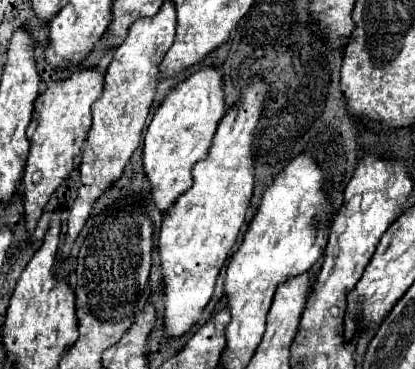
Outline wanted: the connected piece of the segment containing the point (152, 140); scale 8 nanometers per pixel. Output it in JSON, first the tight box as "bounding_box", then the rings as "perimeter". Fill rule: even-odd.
{"bounding_box":[144,66,226,212],"perimeter":[[[216,66],[192,72],[184,82],[170,88],[144,136],[144,170],[152,184],[152,196],[162,212],[168,212],[176,198],[192,186],[192,168],[208,156],[216,126],[226,114],[224,78]]]}

